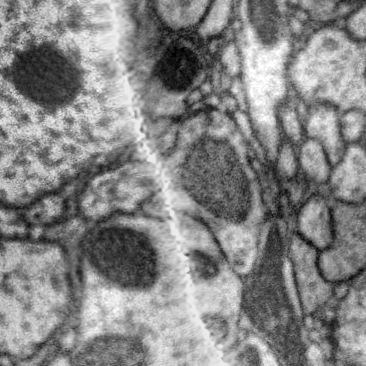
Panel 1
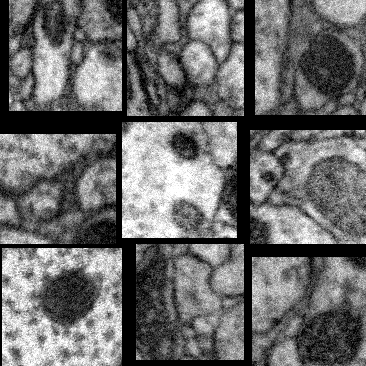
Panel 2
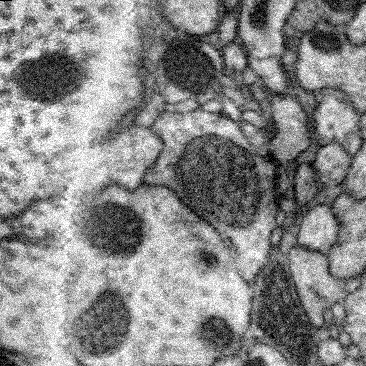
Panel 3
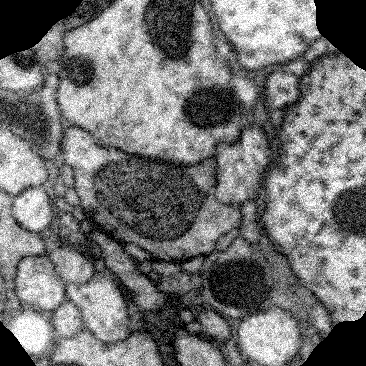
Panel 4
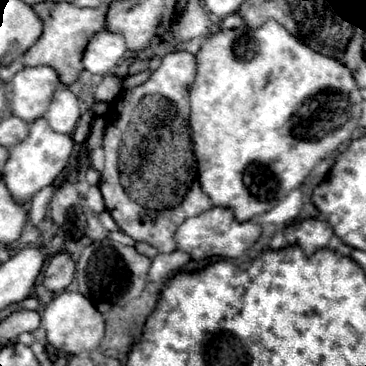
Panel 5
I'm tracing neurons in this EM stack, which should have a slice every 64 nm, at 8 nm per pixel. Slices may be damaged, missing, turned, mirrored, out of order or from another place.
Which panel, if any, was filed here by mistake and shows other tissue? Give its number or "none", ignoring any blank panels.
none

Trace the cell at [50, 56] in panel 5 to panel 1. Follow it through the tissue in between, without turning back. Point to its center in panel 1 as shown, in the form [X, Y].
[357, 244]

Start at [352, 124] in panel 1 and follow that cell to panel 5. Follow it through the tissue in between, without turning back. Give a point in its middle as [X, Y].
[12, 130]

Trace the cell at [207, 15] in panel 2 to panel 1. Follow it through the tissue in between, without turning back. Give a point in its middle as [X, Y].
[323, 122]

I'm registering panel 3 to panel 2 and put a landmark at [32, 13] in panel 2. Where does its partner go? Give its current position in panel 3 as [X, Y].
[236, 15]

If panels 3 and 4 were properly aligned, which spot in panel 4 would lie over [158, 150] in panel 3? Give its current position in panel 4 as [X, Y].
[217, 184]

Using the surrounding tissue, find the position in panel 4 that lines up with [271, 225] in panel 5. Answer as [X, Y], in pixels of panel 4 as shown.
[256, 118]

